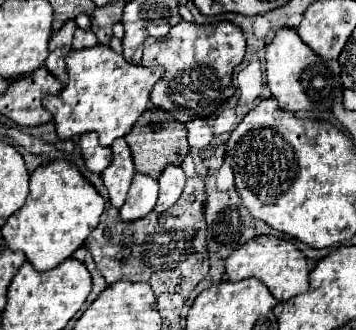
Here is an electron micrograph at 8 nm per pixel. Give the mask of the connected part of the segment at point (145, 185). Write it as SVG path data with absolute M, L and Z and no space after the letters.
M135 173L127 201L121 207L121 219L123 221L141 219L153 211L155 203L157 203L157 181L143 173Z

